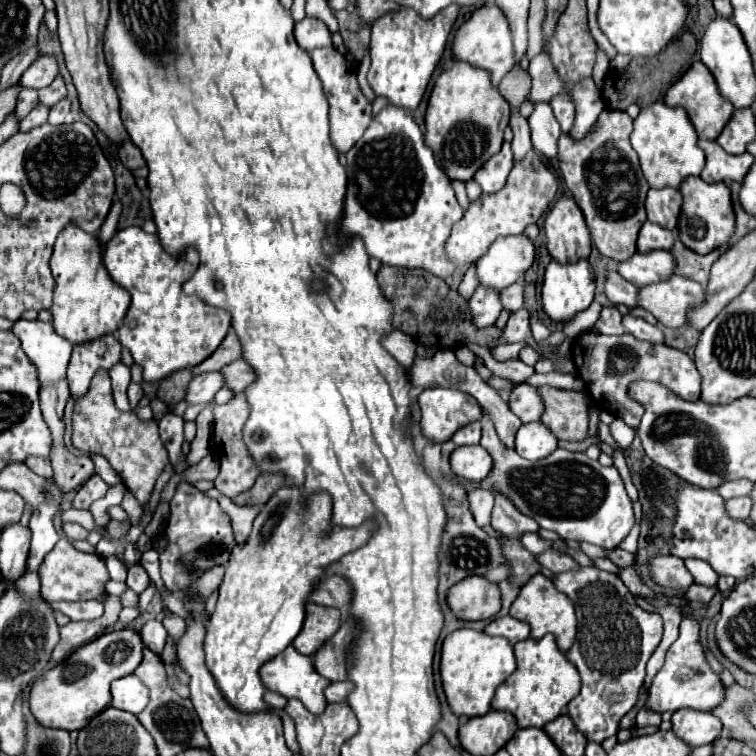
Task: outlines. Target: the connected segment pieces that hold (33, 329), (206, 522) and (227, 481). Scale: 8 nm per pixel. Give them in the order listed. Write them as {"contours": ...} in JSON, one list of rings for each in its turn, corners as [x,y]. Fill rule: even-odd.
{"contours":[[[[18,319],[12,327],[14,335],[22,341],[22,349],[38,367],[41,385],[49,385],[66,377],[66,367],[72,353],[72,343],[60,337],[52,323]]],[[[178,483],[176,493],[172,497],[172,513],[168,519],[168,525],[164,529],[164,551],[160,553],[160,571],[162,581],[168,589],[184,589],[192,583],[190,567],[196,567],[198,571],[206,571],[214,565],[226,565],[232,547],[236,545],[230,519],[220,509],[218,501],[210,499],[206,493],[198,491],[192,483]]],[[[236,393],[232,401],[228,401],[226,405],[214,405],[214,431],[212,431],[212,451],[218,455],[220,461],[220,475],[216,477],[216,489],[220,489],[226,497],[236,497],[242,491],[250,489],[252,483],[256,481],[260,469],[254,463],[244,437],[242,437],[242,427],[246,423],[250,415],[250,407],[246,401],[244,393]]]]}

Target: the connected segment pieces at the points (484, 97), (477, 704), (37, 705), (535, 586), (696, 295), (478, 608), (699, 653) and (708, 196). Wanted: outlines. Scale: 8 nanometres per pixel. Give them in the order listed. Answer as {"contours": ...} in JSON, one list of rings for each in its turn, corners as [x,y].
{"contours":[[[[456,61],[452,69],[444,71],[430,93],[426,109],[426,133],[424,143],[434,151],[436,165],[458,181],[470,181],[474,173],[500,151],[502,133],[508,127],[510,105],[492,87],[490,75],[484,69],[470,67]]],[[[456,629],[446,635],[442,643],[442,657],[440,657],[440,677],[442,687],[446,693],[446,701],[454,715],[458,717],[478,717],[490,711],[490,701],[494,691],[508,675],[516,669],[514,649],[504,637],[492,637],[484,631],[474,629]]],[[[122,629],[104,633],[76,649],[66,661],[58,663],[54,669],[42,673],[30,689],[30,711],[42,727],[78,731],[90,723],[104,707],[110,705],[110,683],[132,673],[142,659],[144,643],[140,633],[134,629]]],[[[534,575],[518,593],[516,601],[510,607],[510,615],[528,623],[532,627],[532,639],[542,639],[546,633],[552,633],[556,637],[556,643],[560,647],[562,653],[566,653],[574,639],[576,639],[576,627],[578,627],[578,619],[572,607],[572,601],[560,593],[554,583],[550,579],[546,579],[544,575]]],[[[670,277],[656,285],[640,289],[638,303],[648,309],[664,327],[680,329],[688,325],[688,313],[704,303],[706,289],[686,277]]],[[[472,575],[448,589],[446,603],[456,619],[482,621],[500,611],[500,589],[484,577]]],[[[684,617],[680,623],[680,635],[666,651],[664,667],[658,671],[658,675],[652,681],[652,687],[648,689],[646,707],[660,713],[678,711],[682,707],[712,711],[724,701],[724,697],[726,697],[726,687],[720,681],[720,677],[710,669],[704,655],[704,647],[700,643],[700,623],[694,617]]],[[[688,177],[682,183],[680,193],[684,197],[682,213],[678,219],[680,241],[688,249],[692,249],[700,255],[706,255],[706,253],[714,251],[716,247],[728,243],[736,229],[736,215],[734,215],[734,207],[732,207],[730,189],[724,183],[706,183],[700,177]]]]}

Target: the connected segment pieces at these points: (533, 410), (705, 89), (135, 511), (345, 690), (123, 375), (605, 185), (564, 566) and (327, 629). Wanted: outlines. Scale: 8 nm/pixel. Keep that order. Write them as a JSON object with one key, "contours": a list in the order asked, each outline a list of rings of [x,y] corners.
{"contours":[[[[528,383],[516,385],[508,405],[522,419],[522,423],[540,421],[540,415],[544,413],[544,401],[538,395],[538,389],[534,385],[528,385]]],[[[702,61],[692,63],[690,69],[664,93],[664,103],[672,107],[682,107],[688,111],[688,117],[698,133],[698,139],[716,139],[734,113],[734,107],[720,97],[716,81]]],[[[126,491],[124,495],[124,501],[122,501],[122,507],[126,509],[128,517],[130,517],[130,523],[132,525],[140,525],[140,519],[142,519],[142,505],[134,499],[134,495],[130,491]]],[[[342,681],[342,683],[330,683],[326,687],[326,699],[328,703],[338,703],[338,701],[346,701],[346,695],[352,691],[352,683],[350,681]]],[[[116,363],[114,367],[110,367],[110,379],[112,379],[112,389],[114,389],[114,401],[118,407],[122,409],[130,409],[128,397],[126,397],[126,389],[130,383],[130,367],[126,367],[124,363]]],[[[604,109],[590,133],[582,141],[572,141],[568,135],[560,137],[560,171],[582,209],[592,241],[604,257],[622,261],[636,253],[636,237],[646,221],[644,199],[648,181],[642,175],[638,155],[628,137],[632,133],[632,117],[626,111]]],[[[548,549],[546,553],[538,555],[538,561],[540,561],[546,569],[556,571],[556,573],[564,573],[564,571],[580,569],[580,565],[578,565],[572,557],[568,557],[568,555],[560,555],[560,553],[556,553],[554,549]]],[[[308,603],[306,621],[298,637],[292,641],[294,649],[302,655],[314,655],[320,645],[324,645],[340,627],[340,611],[334,607],[324,607]]]]}

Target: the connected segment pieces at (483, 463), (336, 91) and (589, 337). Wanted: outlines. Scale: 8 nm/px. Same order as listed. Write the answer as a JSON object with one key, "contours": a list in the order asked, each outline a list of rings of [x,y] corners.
{"contours":[[[[480,445],[456,447],[450,455],[452,473],[468,481],[480,481],[492,471],[492,457]]],[[[336,47],[316,49],[310,57],[330,103],[330,141],[338,153],[346,153],[362,137],[362,133],[372,121],[370,101],[364,97],[364,93],[358,87],[356,75],[352,73],[354,63],[350,61],[350,55],[346,51],[344,51],[344,67],[342,67],[342,51]]],[[[586,331],[576,343],[576,351],[572,351],[574,365],[586,389],[594,401],[600,405],[602,411],[612,413],[614,417],[622,419],[632,429],[638,429],[642,407],[628,395],[628,385],[638,379],[646,381],[660,381],[680,397],[696,401],[700,399],[700,373],[696,371],[694,361],[684,353],[668,345],[654,345],[648,341],[640,341],[630,333],[624,335],[602,335],[596,331]]]]}

